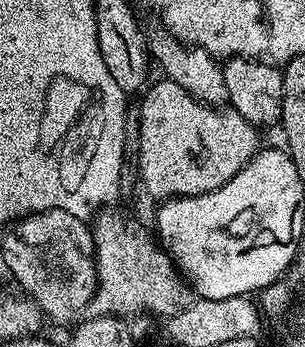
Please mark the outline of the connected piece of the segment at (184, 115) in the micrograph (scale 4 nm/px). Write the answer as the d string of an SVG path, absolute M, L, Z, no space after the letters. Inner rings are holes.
M160 77L160 80L154 83L143 92L144 100L138 104L140 112L138 161L140 181L158 201L174 199L177 195L210 193L226 185L226 181L230 181L230 177L238 174L254 158L256 152L261 150L261 132L246 117L242 117L234 110L220 110L202 102L201 99L196 99L190 93L186 93L182 85L166 77Z

